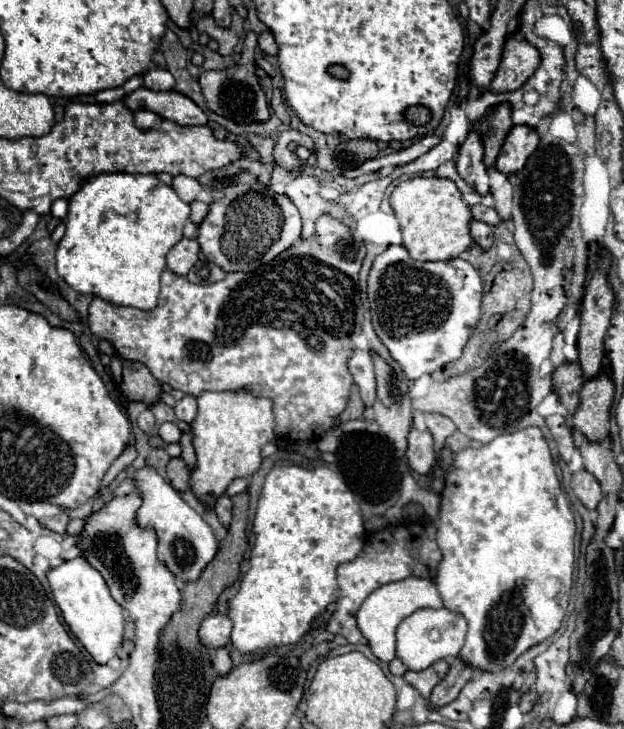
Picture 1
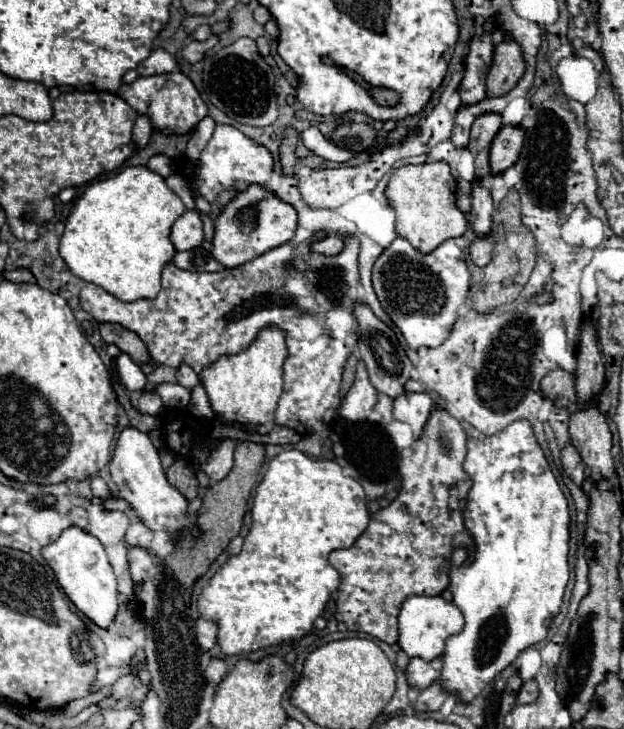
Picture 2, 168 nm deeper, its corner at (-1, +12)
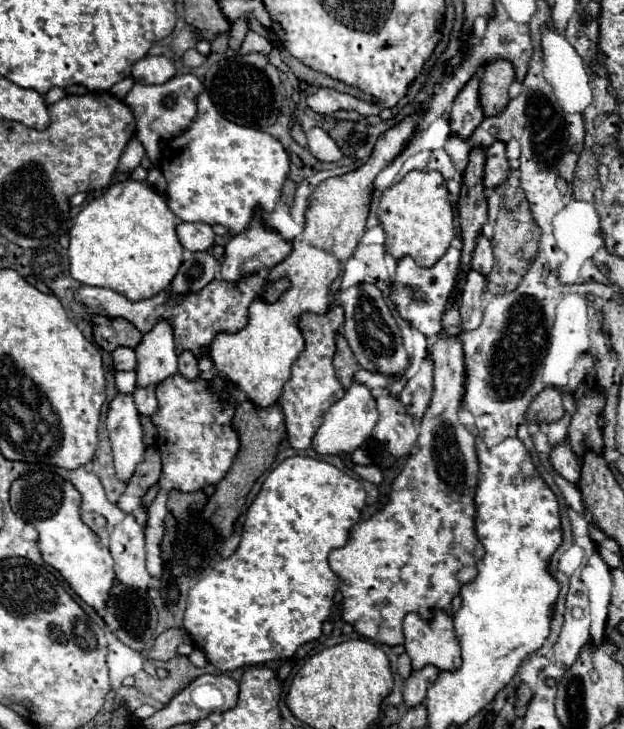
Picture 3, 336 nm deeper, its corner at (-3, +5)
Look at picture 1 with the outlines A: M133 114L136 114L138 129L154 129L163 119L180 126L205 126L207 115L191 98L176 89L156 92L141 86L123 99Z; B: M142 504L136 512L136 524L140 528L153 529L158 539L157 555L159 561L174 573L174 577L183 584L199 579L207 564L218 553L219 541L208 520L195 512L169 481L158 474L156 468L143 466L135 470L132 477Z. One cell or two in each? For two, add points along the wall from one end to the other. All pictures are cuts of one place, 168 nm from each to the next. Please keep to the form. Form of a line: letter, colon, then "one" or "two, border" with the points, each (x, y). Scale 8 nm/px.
A: two, border (136, 113), (140, 108), (148, 109), (162, 119)
B: one

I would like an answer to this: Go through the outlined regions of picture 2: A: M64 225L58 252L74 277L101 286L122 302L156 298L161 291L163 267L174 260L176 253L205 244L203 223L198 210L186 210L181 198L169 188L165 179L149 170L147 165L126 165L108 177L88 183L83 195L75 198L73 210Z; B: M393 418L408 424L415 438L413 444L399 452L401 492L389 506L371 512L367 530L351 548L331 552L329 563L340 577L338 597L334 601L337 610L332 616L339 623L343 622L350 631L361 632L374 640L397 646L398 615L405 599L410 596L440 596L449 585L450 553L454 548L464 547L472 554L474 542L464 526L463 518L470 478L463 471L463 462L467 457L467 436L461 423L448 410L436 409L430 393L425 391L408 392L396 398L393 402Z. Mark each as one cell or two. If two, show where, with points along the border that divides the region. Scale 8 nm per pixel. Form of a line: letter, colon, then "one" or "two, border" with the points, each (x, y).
A: two, border (186, 210), (170, 227), (169, 239), (176, 252)
B: two, border (433, 406), (422, 434), (415, 441)

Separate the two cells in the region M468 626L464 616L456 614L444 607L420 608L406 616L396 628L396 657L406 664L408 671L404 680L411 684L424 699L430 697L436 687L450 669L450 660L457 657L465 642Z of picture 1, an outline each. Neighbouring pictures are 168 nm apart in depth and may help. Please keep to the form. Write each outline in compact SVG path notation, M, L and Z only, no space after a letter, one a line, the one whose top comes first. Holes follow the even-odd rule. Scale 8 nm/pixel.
M444 607L420 608L406 616L396 628L396 657L406 664L409 670L421 672L436 661L453 660L465 642L468 626L464 616Z
M442 659L436 661L435 664L432 664L432 666L421 672L413 672L413 670L408 669L404 673L404 680L408 684L411 684L420 693L420 696L427 699L430 697L433 688L446 676L450 666L450 660Z

